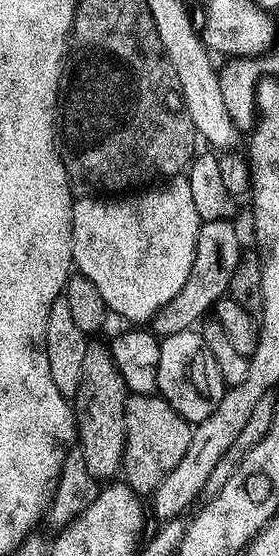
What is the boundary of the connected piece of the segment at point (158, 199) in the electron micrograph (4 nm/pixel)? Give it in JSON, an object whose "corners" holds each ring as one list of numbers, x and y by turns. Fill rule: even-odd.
{"corners":[[177,175,131,195,88,196,92,197,77,196,72,203,72,263,75,272,86,275,90,283,98,287,109,314,116,316,117,313,128,323,151,322,155,313,182,291,182,283,186,283,186,275,190,275,194,263,202,222,190,195,188,178]]}

